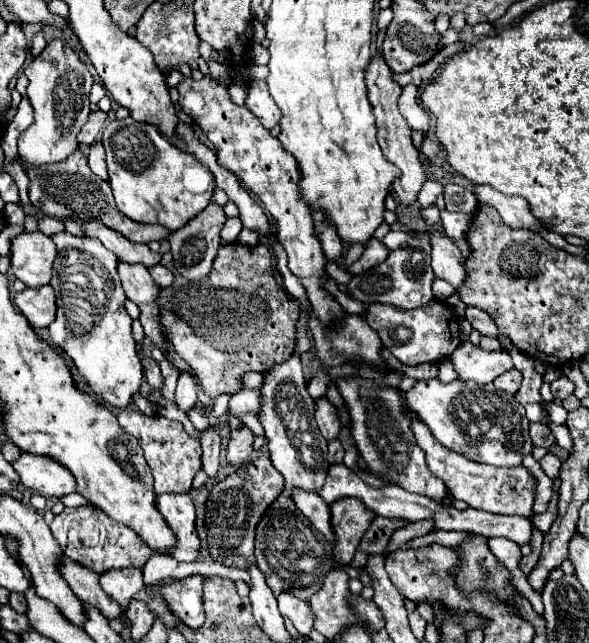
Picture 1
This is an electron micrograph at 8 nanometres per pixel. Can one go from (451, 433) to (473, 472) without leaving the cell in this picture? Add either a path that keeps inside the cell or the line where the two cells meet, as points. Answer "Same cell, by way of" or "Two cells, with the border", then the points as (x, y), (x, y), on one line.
Two cells, with the border (425, 425), (433, 433), (438, 444), (468, 457), (471, 461), (501, 468)

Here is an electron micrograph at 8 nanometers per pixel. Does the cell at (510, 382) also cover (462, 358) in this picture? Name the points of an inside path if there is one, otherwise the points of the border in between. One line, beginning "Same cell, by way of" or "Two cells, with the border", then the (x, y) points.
Two cells, with the border (493, 382), (496, 378), (499, 378), (503, 373), (509, 372), (514, 366)

